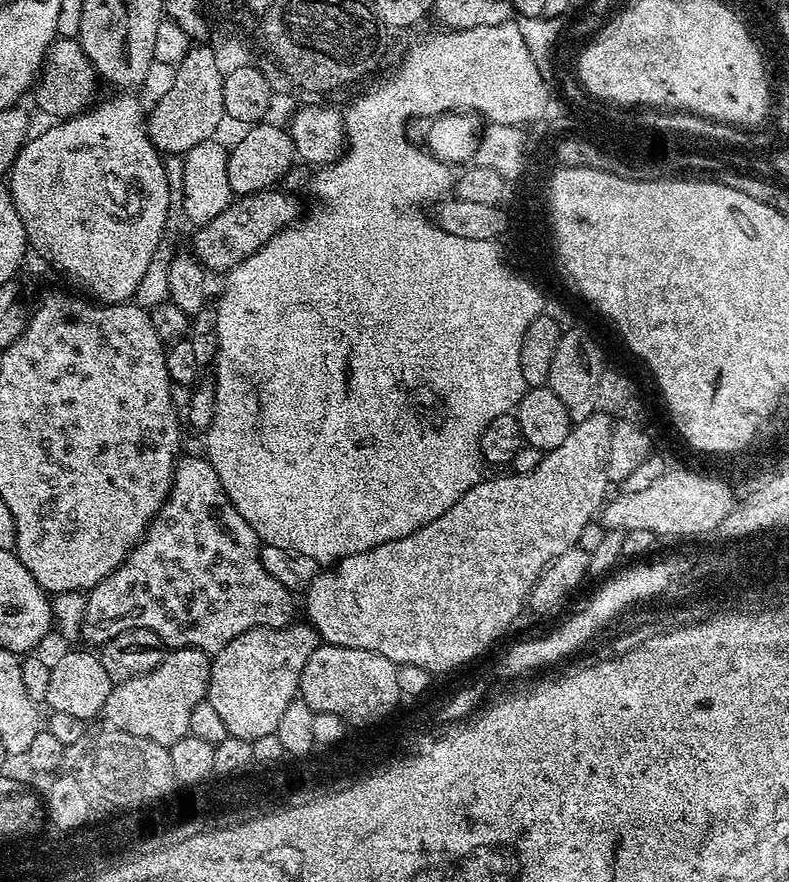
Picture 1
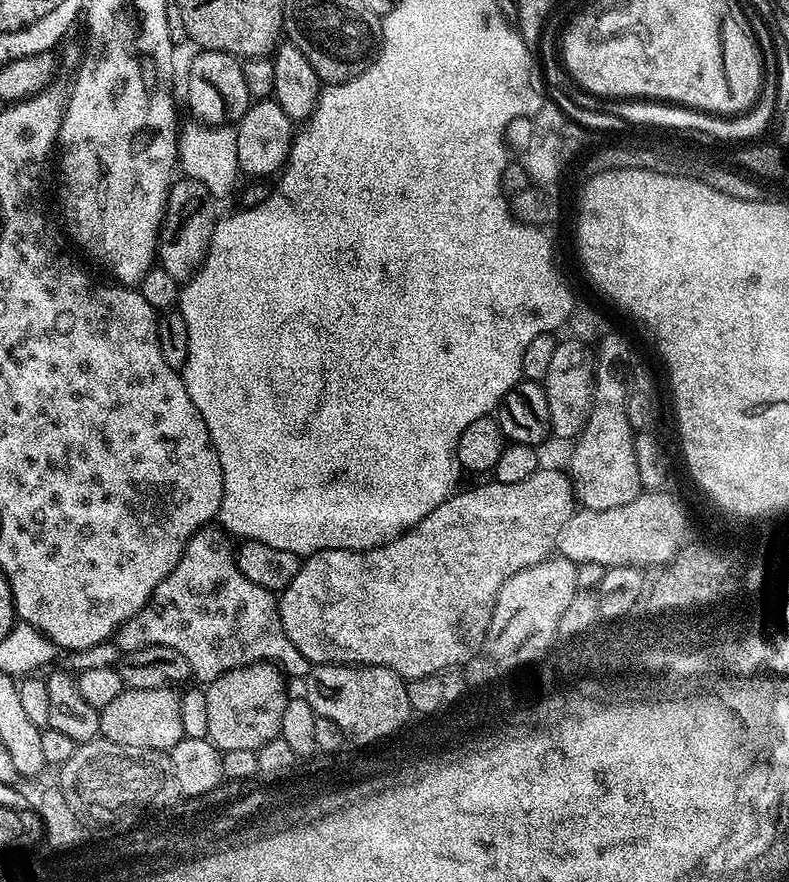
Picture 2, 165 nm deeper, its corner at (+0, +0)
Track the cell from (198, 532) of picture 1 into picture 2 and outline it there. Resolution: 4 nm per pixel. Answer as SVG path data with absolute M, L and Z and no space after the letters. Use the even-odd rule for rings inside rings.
M205 526L194 533L184 547L184 553L180 555L180 561L174 570L170 570L170 574L166 574L166 578L162 578L162 582L158 582L146 606L116 629L114 644L120 647L119 651L126 653L151 644L170 646L178 650L186 662L190 662L192 676L204 680L200 682L211 682L232 668L261 662L276 665L289 677L307 676L310 667L308 659L284 633L277 597L262 586L254 586L254 582L242 574L236 561L236 548L231 542L229 533L219 526Z

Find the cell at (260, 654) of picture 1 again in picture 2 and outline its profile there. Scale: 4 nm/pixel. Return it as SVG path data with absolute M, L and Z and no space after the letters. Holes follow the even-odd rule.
M261 662L232 668L207 685L206 707L210 721L208 739L221 753L230 750L255 752L280 734L282 710L286 710L286 702L290 699L290 691L284 685L284 680L285 673L276 665Z

